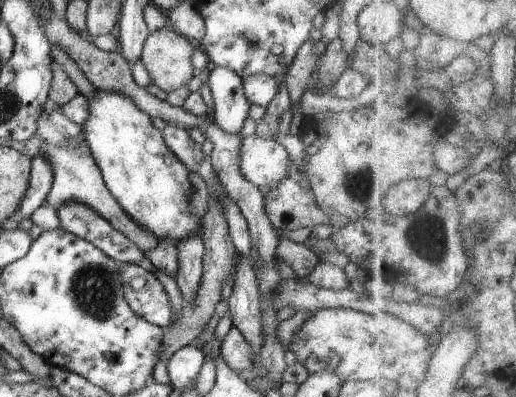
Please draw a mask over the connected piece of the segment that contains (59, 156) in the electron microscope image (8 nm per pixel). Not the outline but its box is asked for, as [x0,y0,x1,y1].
[38,133,159,257]

